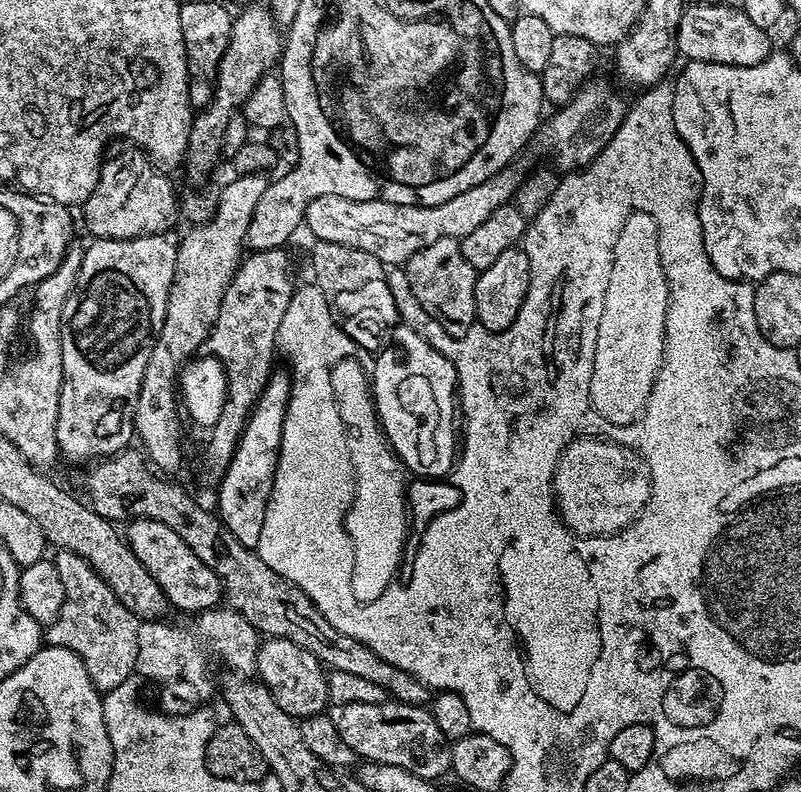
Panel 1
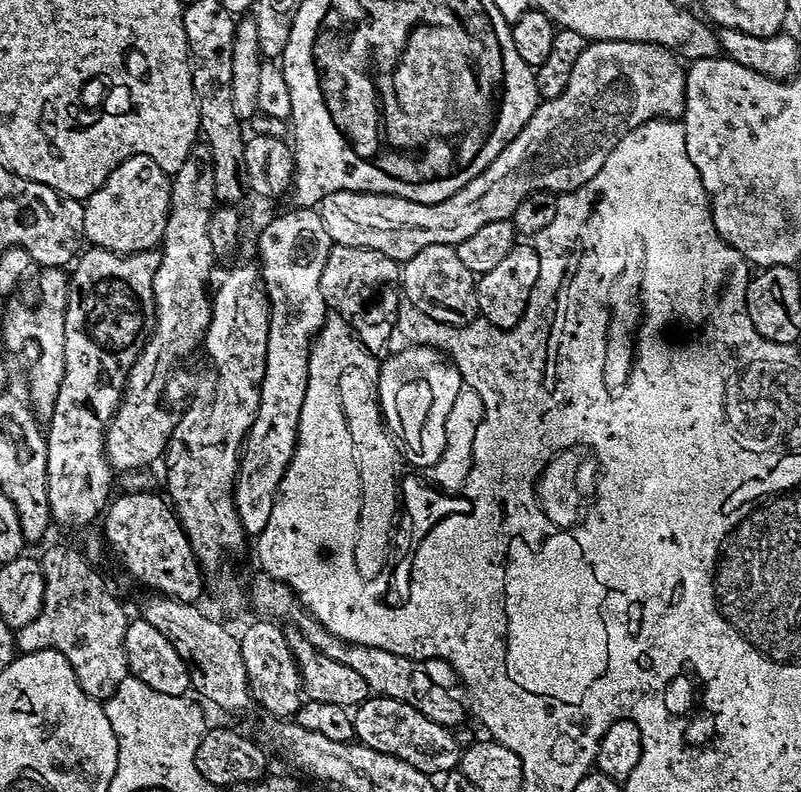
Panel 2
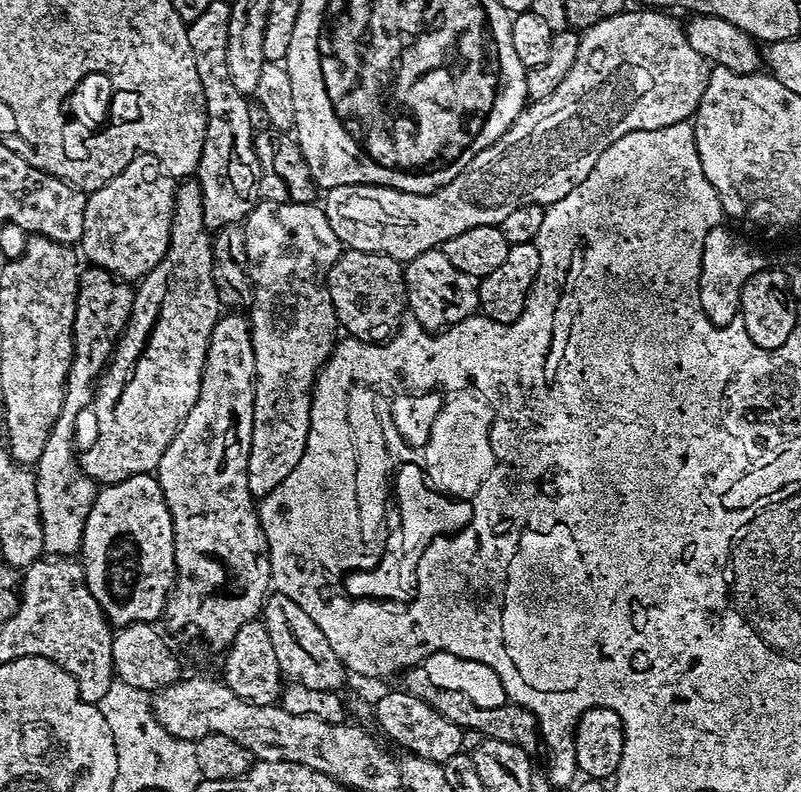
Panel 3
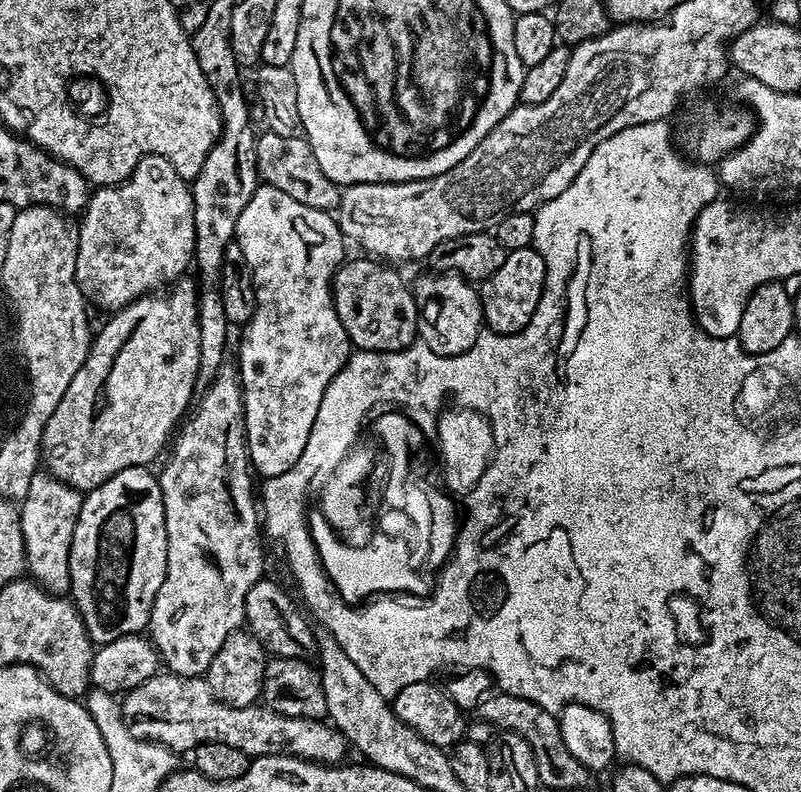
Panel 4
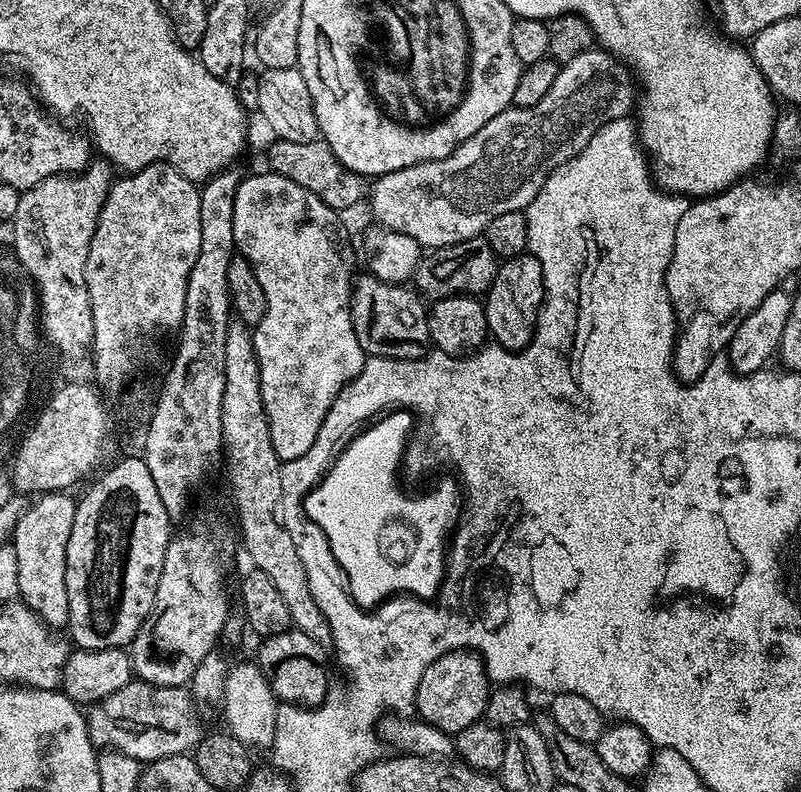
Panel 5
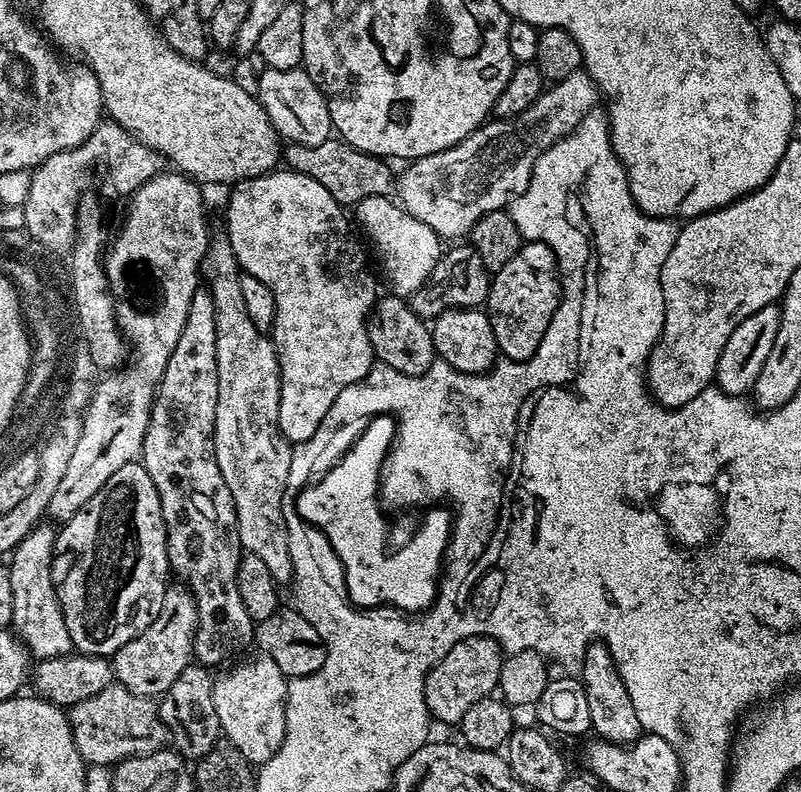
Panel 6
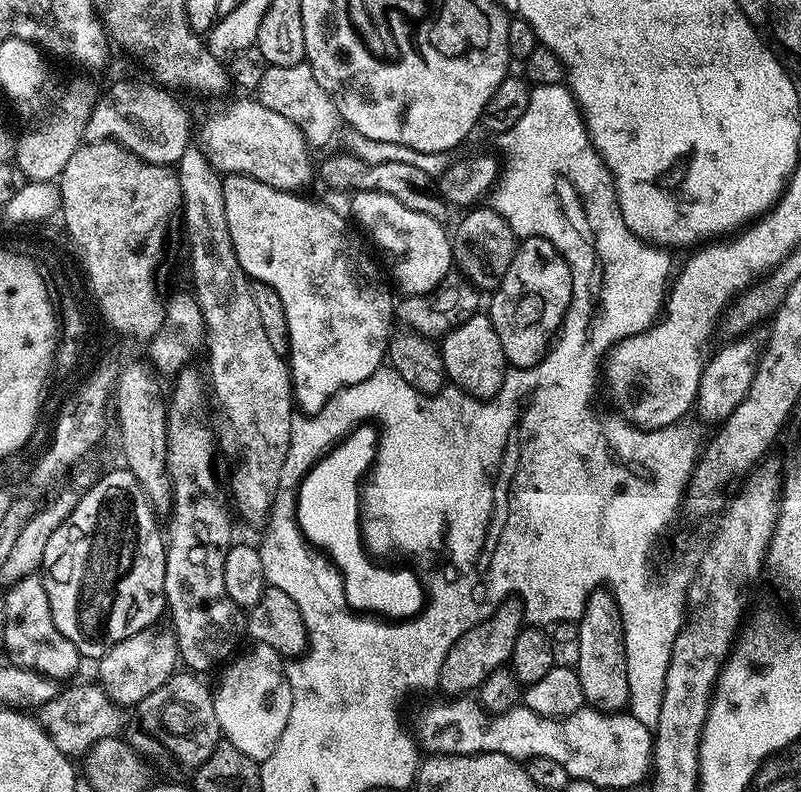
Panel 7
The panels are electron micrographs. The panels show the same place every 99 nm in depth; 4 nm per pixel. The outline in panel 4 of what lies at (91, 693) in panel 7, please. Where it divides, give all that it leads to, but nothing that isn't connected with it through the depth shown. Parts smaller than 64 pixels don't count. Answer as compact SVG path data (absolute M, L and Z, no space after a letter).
M161 671L146 678L142 686L123 693L120 709L130 734L154 740L177 754L191 753L198 745L217 740L226 742L226 746L238 746L250 758L283 753L313 764L336 766L345 759L344 751L350 748L341 732L324 720L290 718L266 706L231 708L214 695L204 676L179 676Z

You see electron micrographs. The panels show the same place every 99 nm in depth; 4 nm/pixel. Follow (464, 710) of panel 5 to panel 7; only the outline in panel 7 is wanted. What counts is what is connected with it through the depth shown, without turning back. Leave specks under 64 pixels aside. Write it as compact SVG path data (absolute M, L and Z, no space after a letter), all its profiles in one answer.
M501 607L500 611L486 618L478 626L466 630L454 646L450 646L450 654L442 662L440 671L439 691L444 691L448 698L464 698L475 693L490 674L505 667L511 658L514 650L515 640L522 629L522 612L519 607Z

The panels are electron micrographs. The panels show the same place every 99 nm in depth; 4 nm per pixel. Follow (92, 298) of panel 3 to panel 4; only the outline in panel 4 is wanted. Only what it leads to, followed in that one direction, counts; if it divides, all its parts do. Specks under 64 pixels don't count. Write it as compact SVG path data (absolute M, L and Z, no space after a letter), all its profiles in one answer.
M48 470L37 471L35 478L30 482L30 490L22 501L20 521L26 542L27 571L31 579L53 594L67 593L72 582L70 546L74 538L74 526L78 522L81 503L80 489L72 488Z

